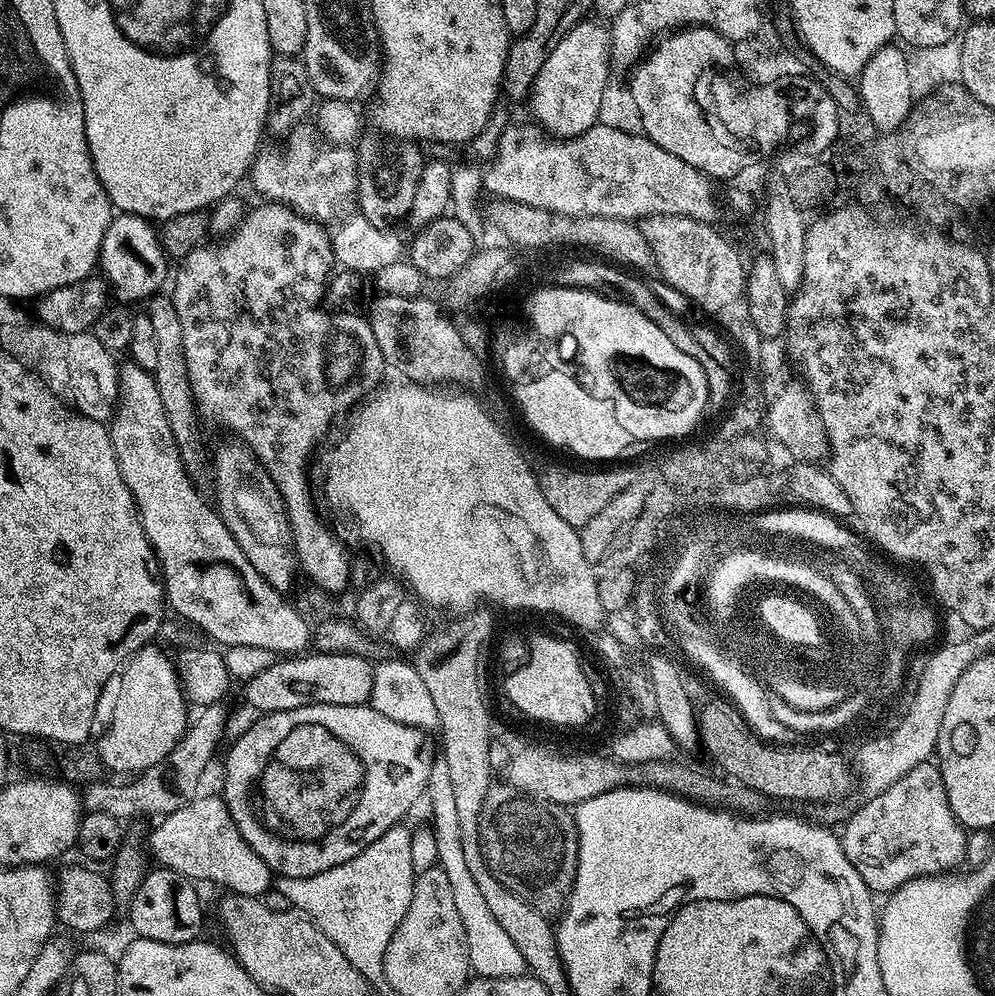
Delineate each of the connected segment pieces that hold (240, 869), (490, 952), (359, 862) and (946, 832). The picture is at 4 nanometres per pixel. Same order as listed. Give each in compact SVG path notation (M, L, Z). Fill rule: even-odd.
M197 795L195 800L189 800L181 808L170 813L169 816L163 817L157 823L160 825L148 836L147 851L150 856L150 851L152 851L157 865L174 870L193 882L209 880L212 884L221 884L224 890L237 896L255 896L258 898L273 883L273 873L266 866L266 862L262 862L262 858L258 858L258 854L254 854L254 850L250 850L250 846L242 838L242 834L238 834L223 799L219 795L204 795Z
M447 790L441 792L433 791L432 795L432 816L436 820L434 833L437 842L438 865L446 872L447 881L450 882L451 893L454 896L455 909L462 918L462 925L465 926L466 946L469 950L469 966L476 976L486 978L514 978L525 975L526 969L522 954L518 946L502 930L502 925L490 915L490 909L478 886L474 883L474 877L466 866L464 855L462 855L462 830L458 826L458 809L454 803L454 794Z
M397 826L386 830L362 854L342 862L342 866L330 866L322 874L304 878L281 876L275 888L290 898L297 912L305 912L314 923L346 954L346 962L358 970L367 980L369 976L384 976L383 955L396 927L410 906L417 871L411 864L412 832Z
M929 762L914 766L882 794L869 796L839 833L846 858L873 894L891 894L907 880L951 873L964 864L968 832L958 822L946 798L939 767Z

